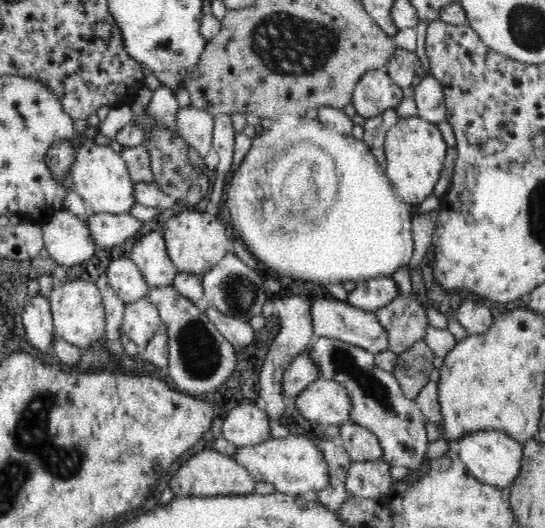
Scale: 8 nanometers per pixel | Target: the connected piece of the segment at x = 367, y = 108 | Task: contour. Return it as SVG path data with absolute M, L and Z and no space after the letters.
M386 68L367 70L355 84L354 91L351 103L355 107L356 114L365 119L377 117L387 109L396 108L403 100L403 89L391 79Z

